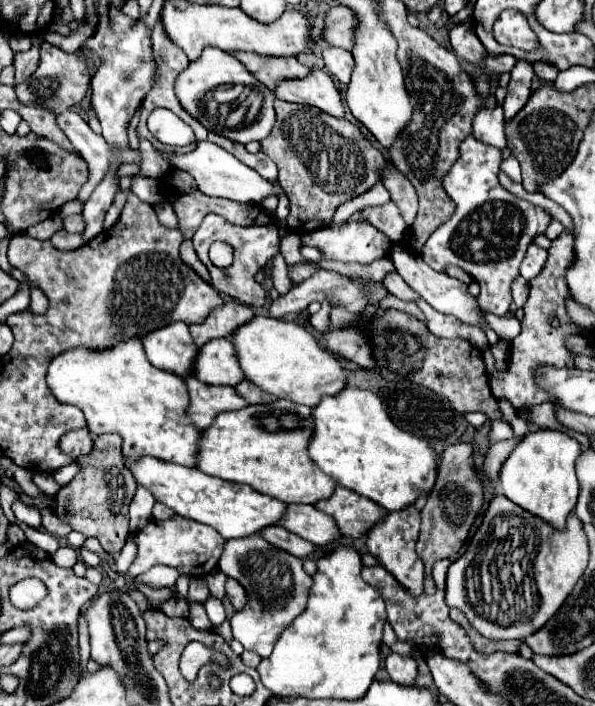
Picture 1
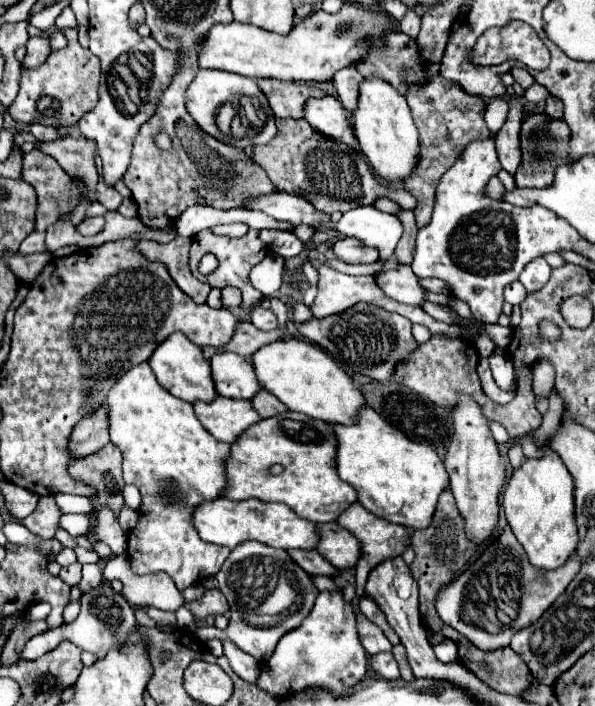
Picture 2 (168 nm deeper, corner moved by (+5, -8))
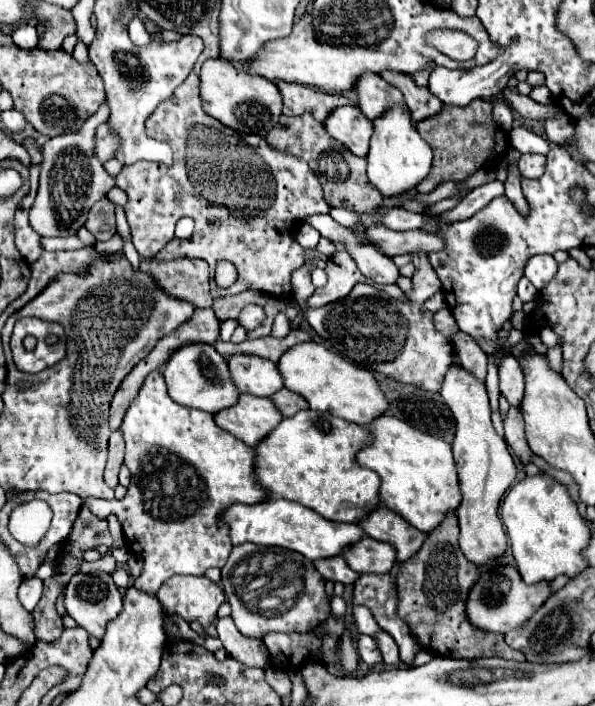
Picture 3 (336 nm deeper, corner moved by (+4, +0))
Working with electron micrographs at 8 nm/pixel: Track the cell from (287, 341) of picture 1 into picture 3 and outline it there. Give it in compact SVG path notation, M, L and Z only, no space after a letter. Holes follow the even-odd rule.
M303 342L293 346L293 350L289 350L287 356L279 360L279 372L283 376L285 388L301 394L309 402L311 410L329 412L331 416L343 418L359 426L371 424L389 408L389 402L379 388L379 382L369 370L347 362L339 354L329 352L317 342Z

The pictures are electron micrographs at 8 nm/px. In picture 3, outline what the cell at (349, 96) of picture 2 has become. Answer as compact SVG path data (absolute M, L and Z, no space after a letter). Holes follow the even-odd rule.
M373 74L361 76L355 92L357 92L359 110L369 120L381 118L393 106L403 106L409 112L405 100L403 100L403 94L397 88L389 86L381 76L373 76Z

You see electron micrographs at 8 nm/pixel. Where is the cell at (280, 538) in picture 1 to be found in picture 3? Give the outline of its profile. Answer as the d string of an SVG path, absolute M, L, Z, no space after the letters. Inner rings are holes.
M335 556L329 560L317 560L315 568L321 572L325 580L335 580L341 584L355 584L355 580L359 578L359 574L349 568L343 556Z

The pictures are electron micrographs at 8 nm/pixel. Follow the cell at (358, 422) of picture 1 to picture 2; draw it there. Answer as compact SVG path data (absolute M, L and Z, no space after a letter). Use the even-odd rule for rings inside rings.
M362 406L358 410L356 418L358 418L358 422L350 424L350 426L332 424L332 430L336 434L336 458L334 458L334 462L336 462L338 476L356 490L358 502L366 510L370 510L372 514L376 514L376 516L380 516L392 524L412 526L414 530L426 528L432 520L432 512L436 508L440 492L444 490L444 486L448 486L448 474L444 470L440 456L436 454L436 450L432 446L408 440L400 430L390 426L370 406Z

